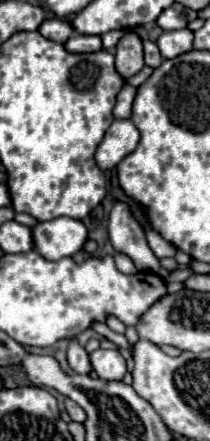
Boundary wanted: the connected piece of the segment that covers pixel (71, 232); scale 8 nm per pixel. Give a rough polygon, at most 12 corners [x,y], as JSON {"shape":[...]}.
{"shape":[[59,216],[33,226],[35,252],[61,260],[79,252],[87,228]]}

